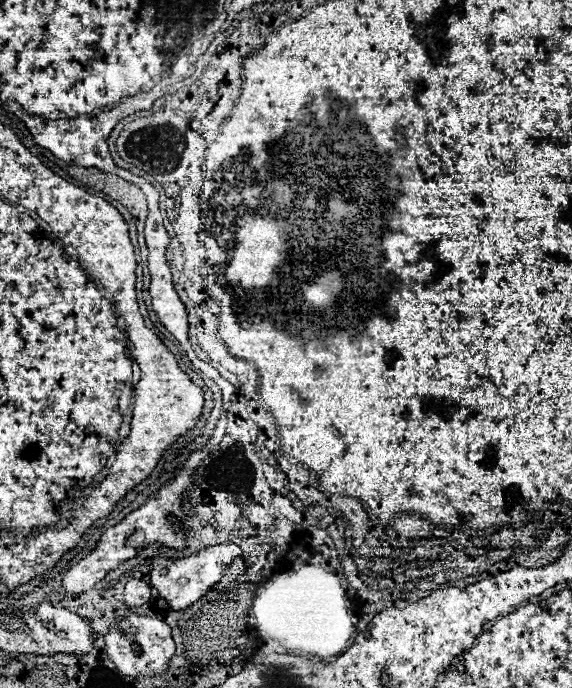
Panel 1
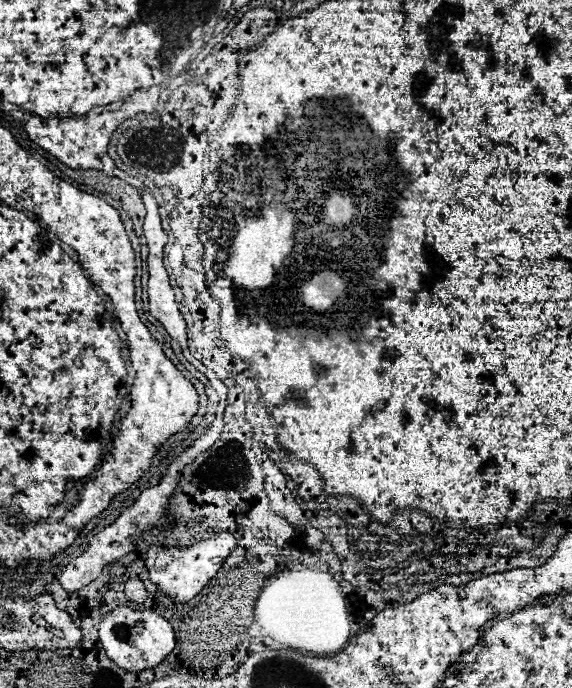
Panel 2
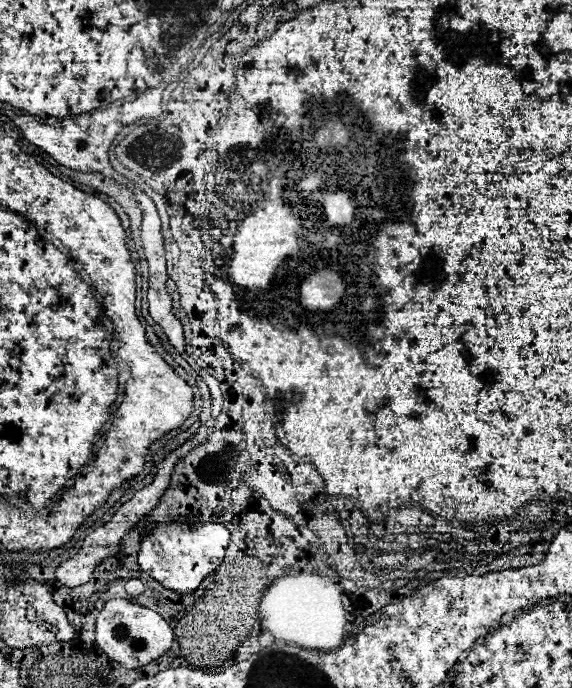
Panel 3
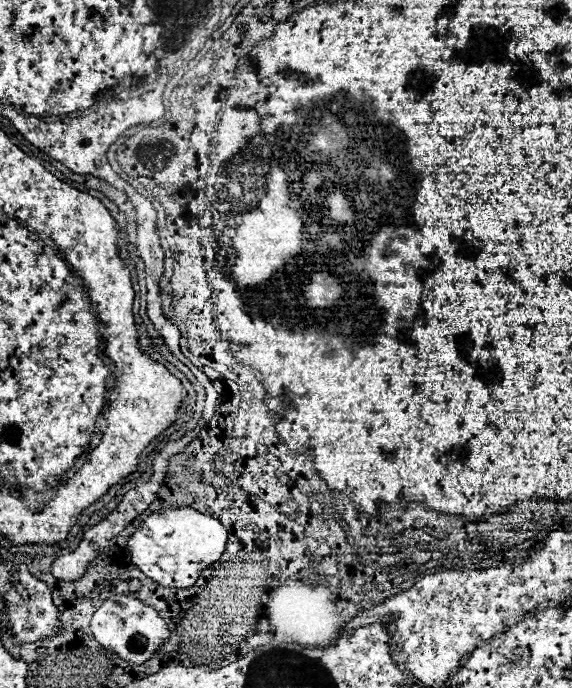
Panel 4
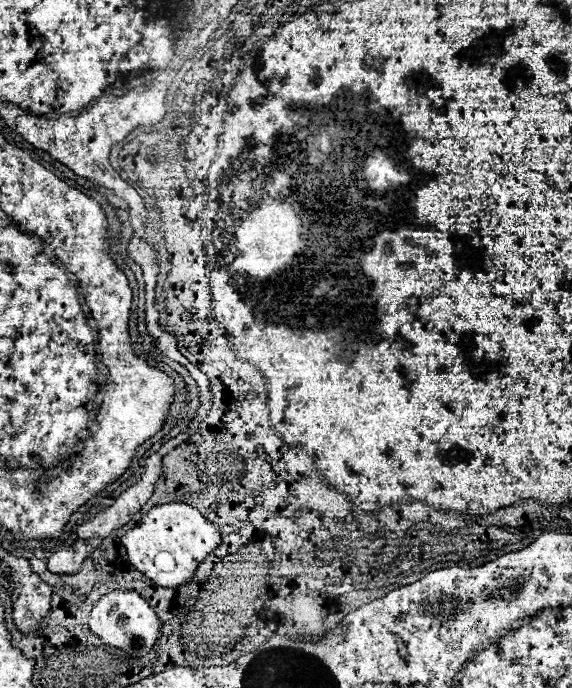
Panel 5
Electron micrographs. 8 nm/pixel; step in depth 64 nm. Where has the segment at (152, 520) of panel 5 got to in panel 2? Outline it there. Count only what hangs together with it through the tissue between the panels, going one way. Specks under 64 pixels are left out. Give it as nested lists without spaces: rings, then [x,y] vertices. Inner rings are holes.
[[[228,532],[210,536],[208,540],[202,540],[188,548],[168,548],[168,546],[150,546],[146,554],[146,568],[150,572],[150,580],[158,586],[158,590],[166,596],[170,596],[174,602],[186,604],[188,600],[196,598],[202,588],[218,574],[230,552],[236,548],[236,538],[232,538]]]

